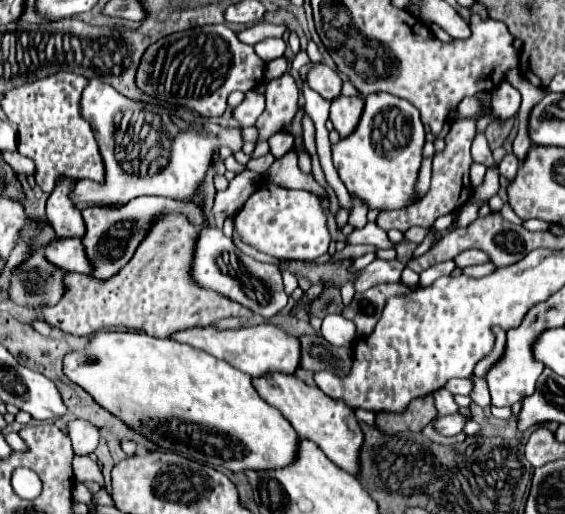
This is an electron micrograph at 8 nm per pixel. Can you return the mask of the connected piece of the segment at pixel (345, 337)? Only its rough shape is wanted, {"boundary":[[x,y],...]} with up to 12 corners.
{"boundary":[[342,314],[322,320],[322,336],[334,346],[352,346],[356,326]]}

